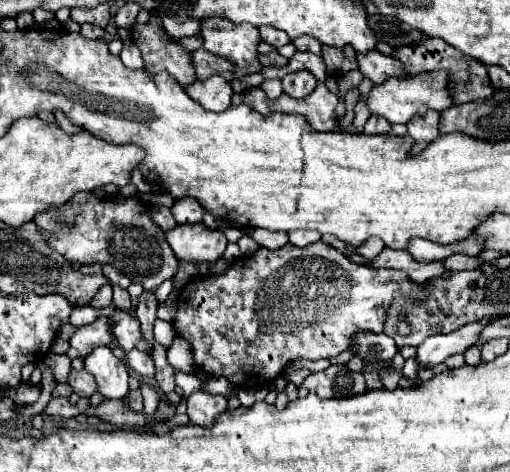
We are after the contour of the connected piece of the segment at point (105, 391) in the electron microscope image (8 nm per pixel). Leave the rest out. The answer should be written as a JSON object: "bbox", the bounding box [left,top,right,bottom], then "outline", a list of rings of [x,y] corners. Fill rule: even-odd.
{"bbox":[84,348,128,398],"outline":[[[96,348],[84,360],[86,372],[94,376],[98,394],[104,398],[124,398],[128,394],[128,370],[110,348]]]}

